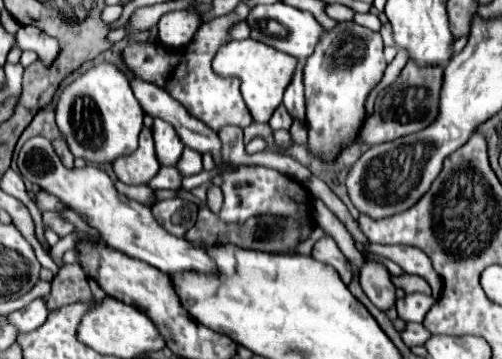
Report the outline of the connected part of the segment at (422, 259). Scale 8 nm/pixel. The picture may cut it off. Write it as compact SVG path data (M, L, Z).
M356 243L356 247L360 251L372 251L376 255L384 255L388 259L392 259L394 263L398 263L406 273L414 273L420 275L428 281L428 285L432 287L432 295L438 299L440 291L442 291L442 281L440 277L434 273L430 259L416 247L404 247L404 245L360 245Z

